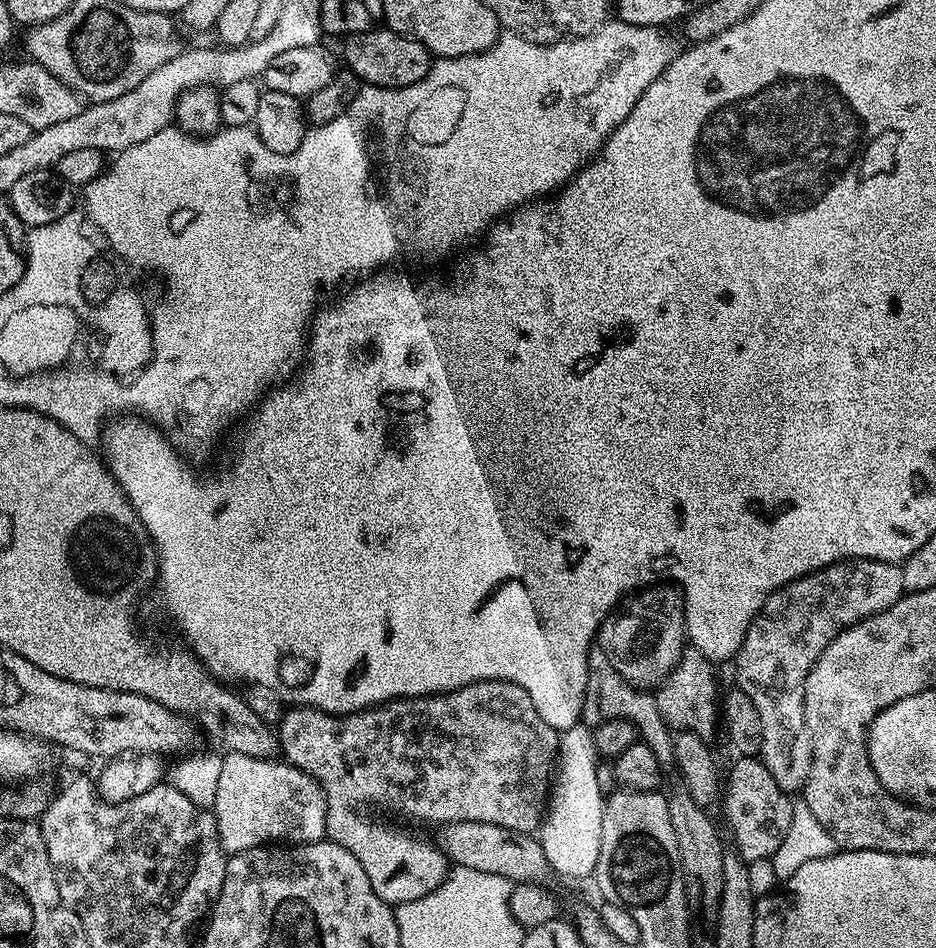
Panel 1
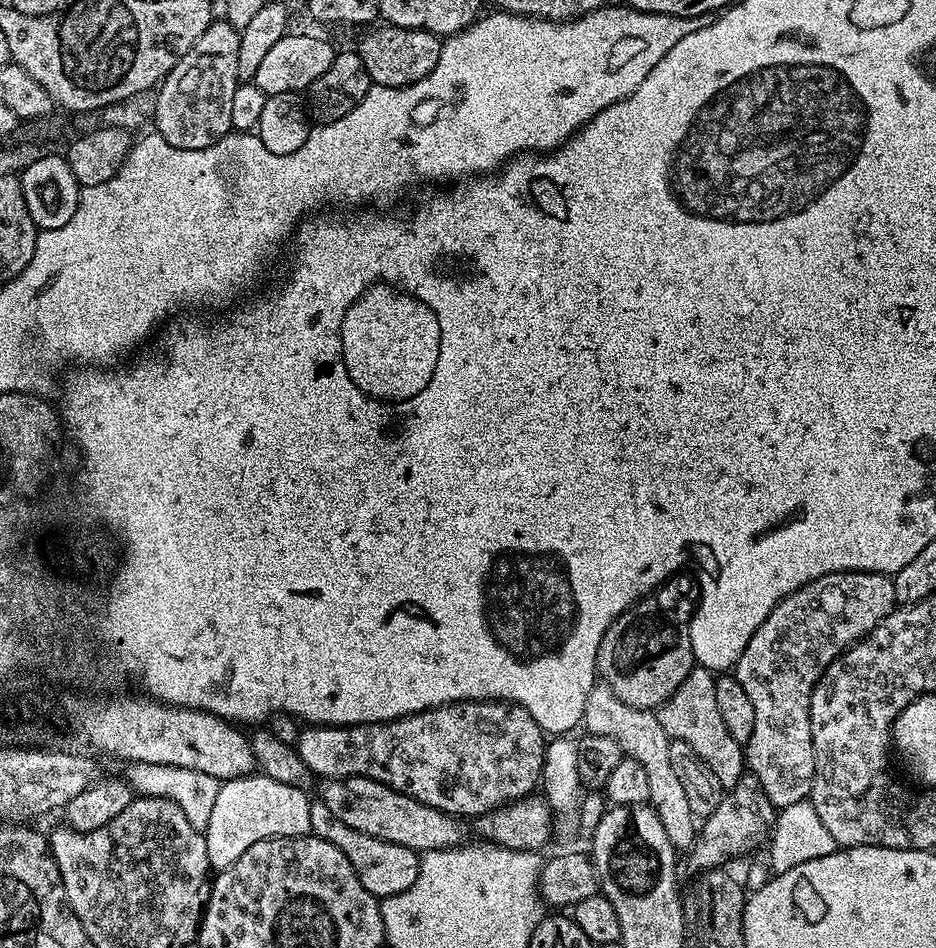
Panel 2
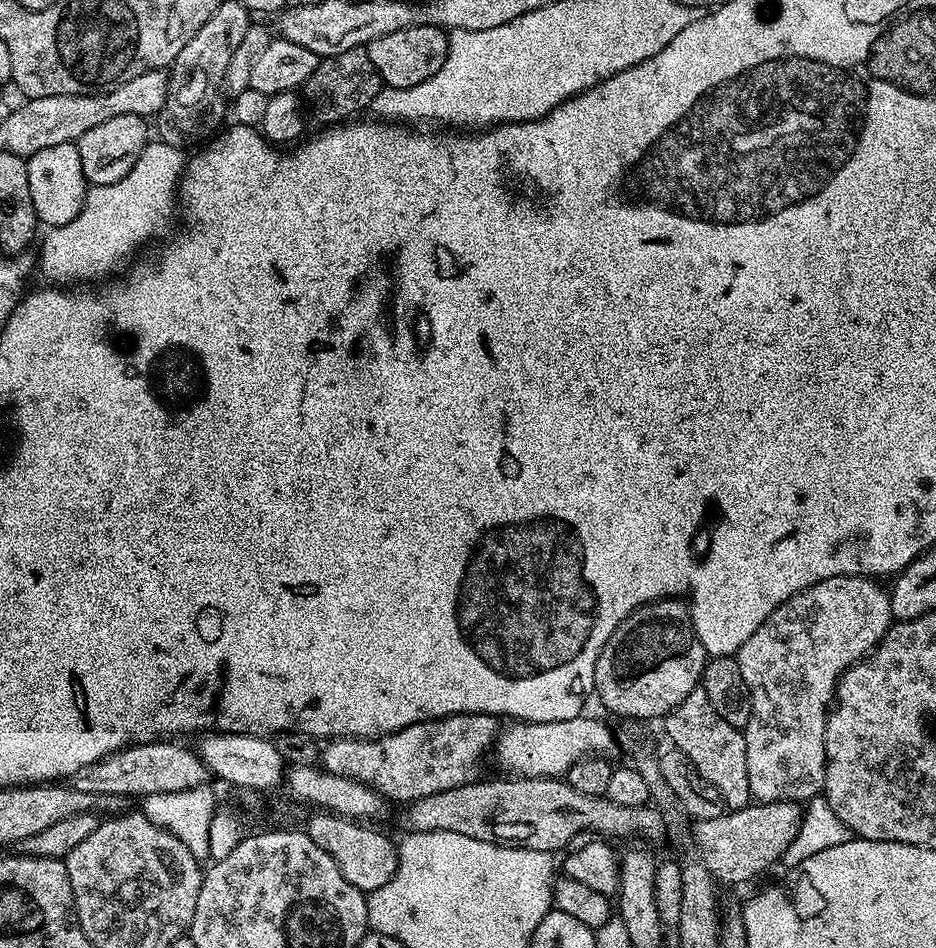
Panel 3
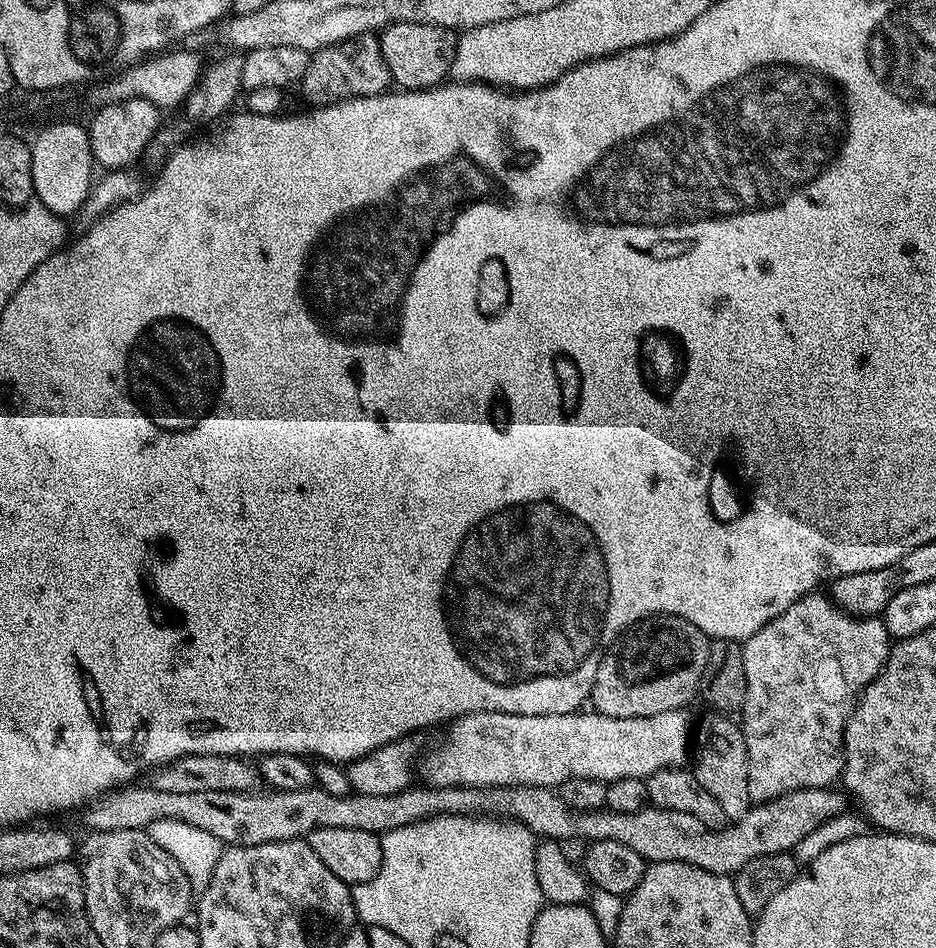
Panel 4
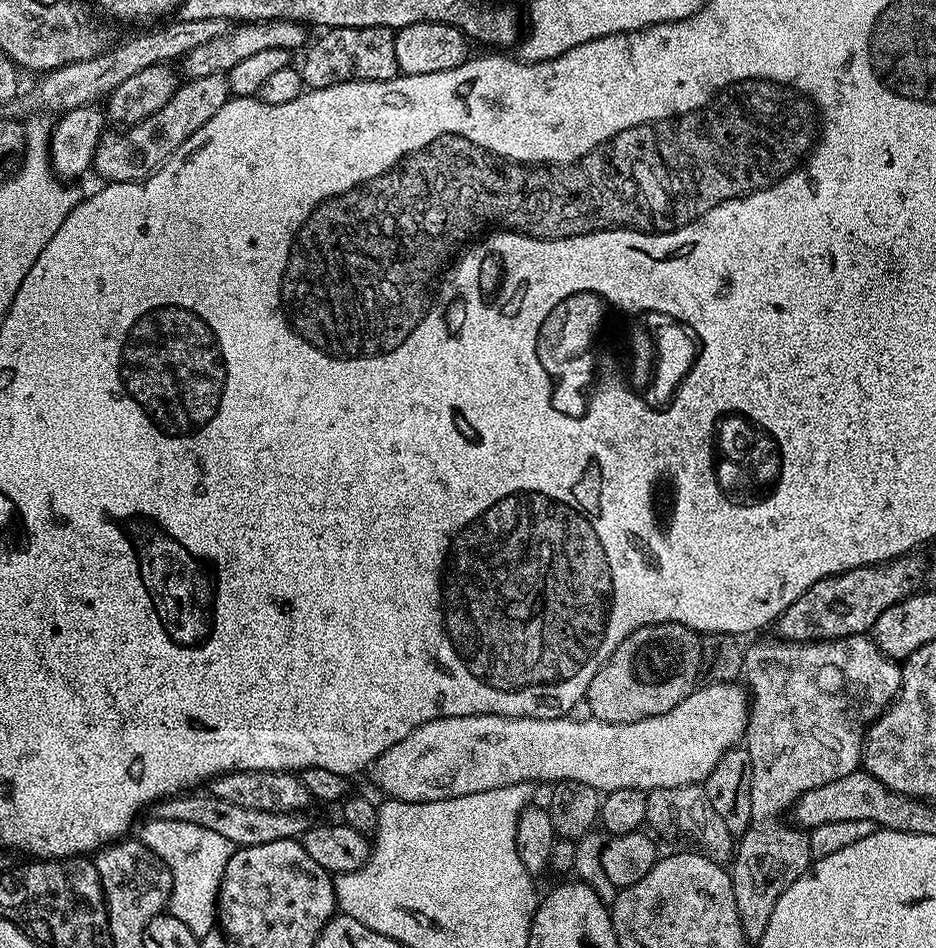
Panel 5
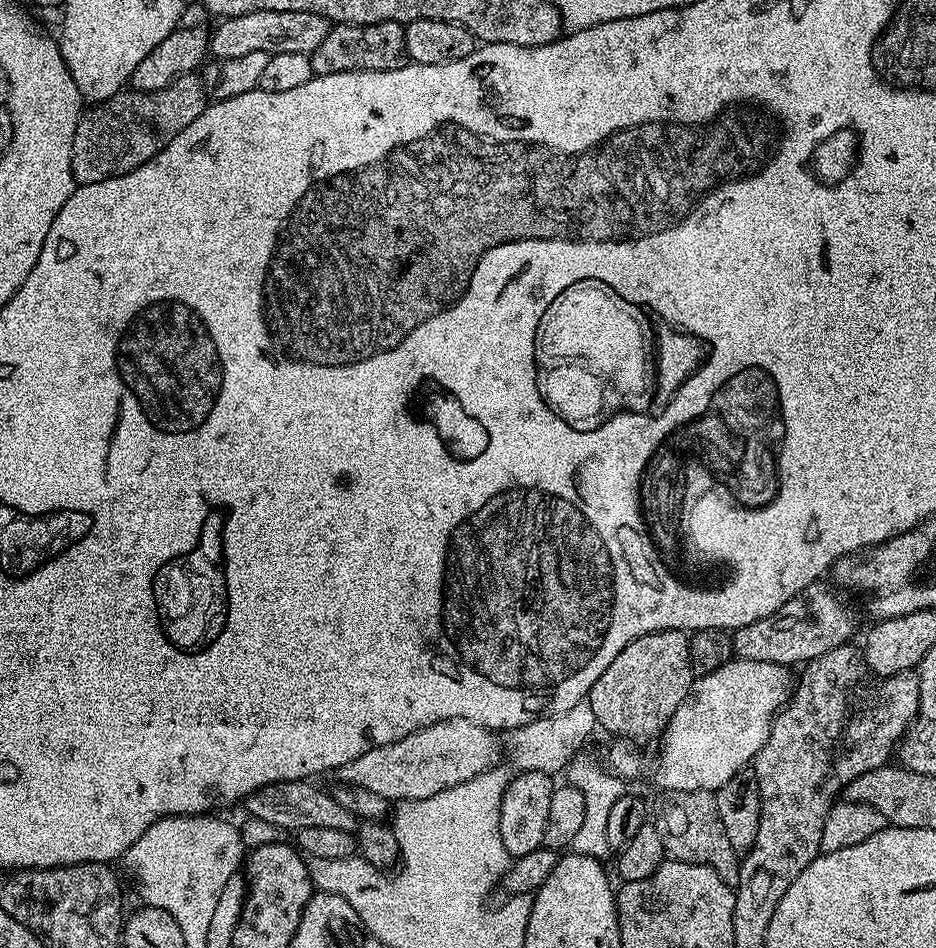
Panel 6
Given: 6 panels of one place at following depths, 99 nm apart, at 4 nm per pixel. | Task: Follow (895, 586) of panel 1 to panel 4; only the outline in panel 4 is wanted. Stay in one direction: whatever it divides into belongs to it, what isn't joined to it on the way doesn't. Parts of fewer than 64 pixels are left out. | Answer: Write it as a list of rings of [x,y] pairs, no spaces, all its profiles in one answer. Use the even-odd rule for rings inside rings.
[[[823,591],[808,593],[798,602],[794,602],[782,614],[778,614],[766,626],[762,626],[755,634],[743,641],[744,653],[742,662],[746,666],[746,698],[742,709],[742,727],[746,738],[746,754],[748,755],[748,785],[750,786],[749,801],[765,804],[767,800],[778,798],[795,788],[826,788],[835,785],[841,779],[844,770],[844,727],[848,715],[856,706],[857,700],[865,686],[883,670],[888,661],[890,637],[883,619],[876,616],[855,616],[843,609],[829,598]]]

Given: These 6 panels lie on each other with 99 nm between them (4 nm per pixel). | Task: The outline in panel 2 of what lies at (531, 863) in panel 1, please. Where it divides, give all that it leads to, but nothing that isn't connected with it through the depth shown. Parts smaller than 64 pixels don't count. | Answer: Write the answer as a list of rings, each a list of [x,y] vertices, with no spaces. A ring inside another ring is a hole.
[[[347,776],[341,780],[325,779],[320,788],[324,808],[349,832],[360,832],[370,840],[381,840],[411,848],[417,854],[435,848],[454,848],[465,839],[464,828],[455,815],[426,806],[374,778]]]

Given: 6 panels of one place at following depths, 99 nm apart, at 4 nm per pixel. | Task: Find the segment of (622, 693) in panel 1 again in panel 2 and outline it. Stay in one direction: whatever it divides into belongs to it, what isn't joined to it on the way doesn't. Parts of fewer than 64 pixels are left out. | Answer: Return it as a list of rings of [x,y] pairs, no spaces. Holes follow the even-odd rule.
[[[598,682],[590,690],[590,698],[586,698],[582,724],[588,727],[585,728],[587,735],[612,736],[625,756],[642,762],[650,786],[648,804],[658,814],[672,845],[678,850],[690,849],[697,838],[698,820],[690,810],[690,802],[686,802],[686,793],[678,774],[674,774],[674,766],[670,766],[670,740],[666,730],[662,730],[662,722],[658,722],[655,711],[626,706],[626,702],[622,702],[608,684]]]

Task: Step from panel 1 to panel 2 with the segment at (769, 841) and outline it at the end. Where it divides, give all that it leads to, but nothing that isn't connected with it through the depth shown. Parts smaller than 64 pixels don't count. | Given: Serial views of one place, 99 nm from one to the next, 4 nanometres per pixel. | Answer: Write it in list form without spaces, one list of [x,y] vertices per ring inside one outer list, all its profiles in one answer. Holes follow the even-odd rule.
[[[746,772],[732,789],[729,789],[718,804],[714,813],[703,819],[695,843],[689,849],[686,860],[687,870],[693,876],[713,871],[721,862],[722,856],[740,856],[760,845],[771,837],[776,825],[778,809],[773,806],[765,791],[752,773]]]

